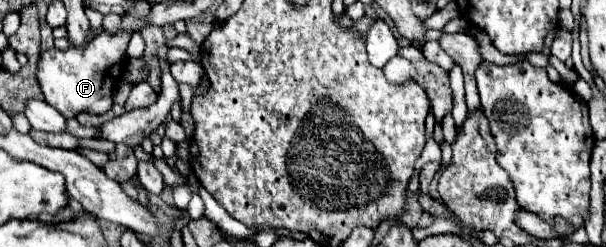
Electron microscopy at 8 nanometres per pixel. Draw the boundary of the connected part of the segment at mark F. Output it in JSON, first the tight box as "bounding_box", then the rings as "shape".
{"bounding_box":[36,34,131,118],"shape":[[[96,34],[84,48],[68,44],[68,50],[50,48],[40,54],[36,78],[44,100],[54,106],[64,118],[76,118],[80,112],[104,116],[112,108],[112,94],[126,64],[126,48],[131,34]]]}

